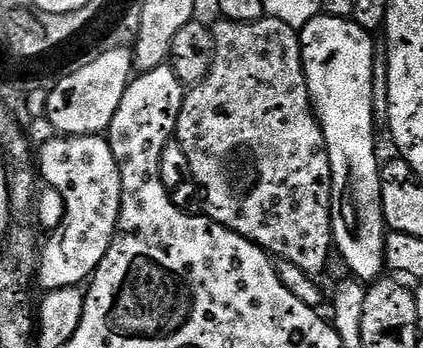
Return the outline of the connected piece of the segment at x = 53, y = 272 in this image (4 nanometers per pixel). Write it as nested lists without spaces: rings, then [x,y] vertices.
[[[37,152],[39,176],[49,187],[63,196],[66,215],[56,233],[51,234],[50,240],[43,242],[40,247],[40,258],[36,263],[36,283],[42,286],[43,292],[78,287],[85,284],[93,275],[94,270],[104,261],[114,236],[118,234],[118,219],[122,215],[122,187],[120,169],[116,157],[110,153],[104,155],[47,155]]]

